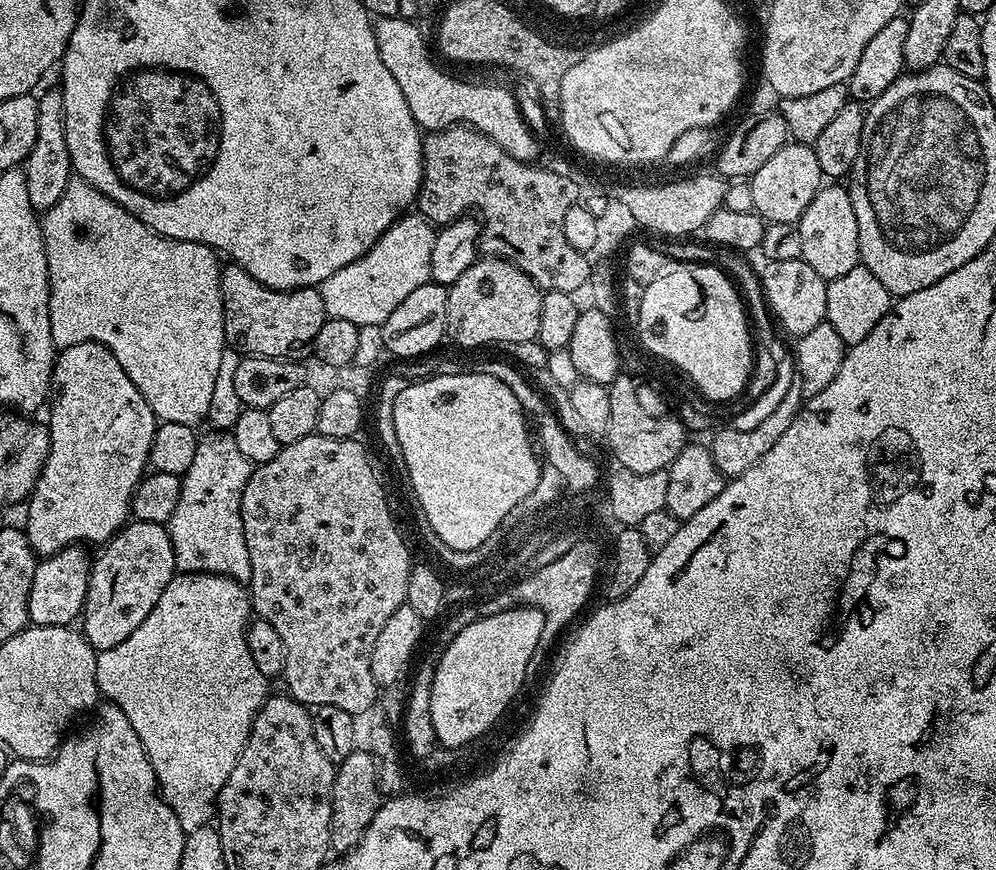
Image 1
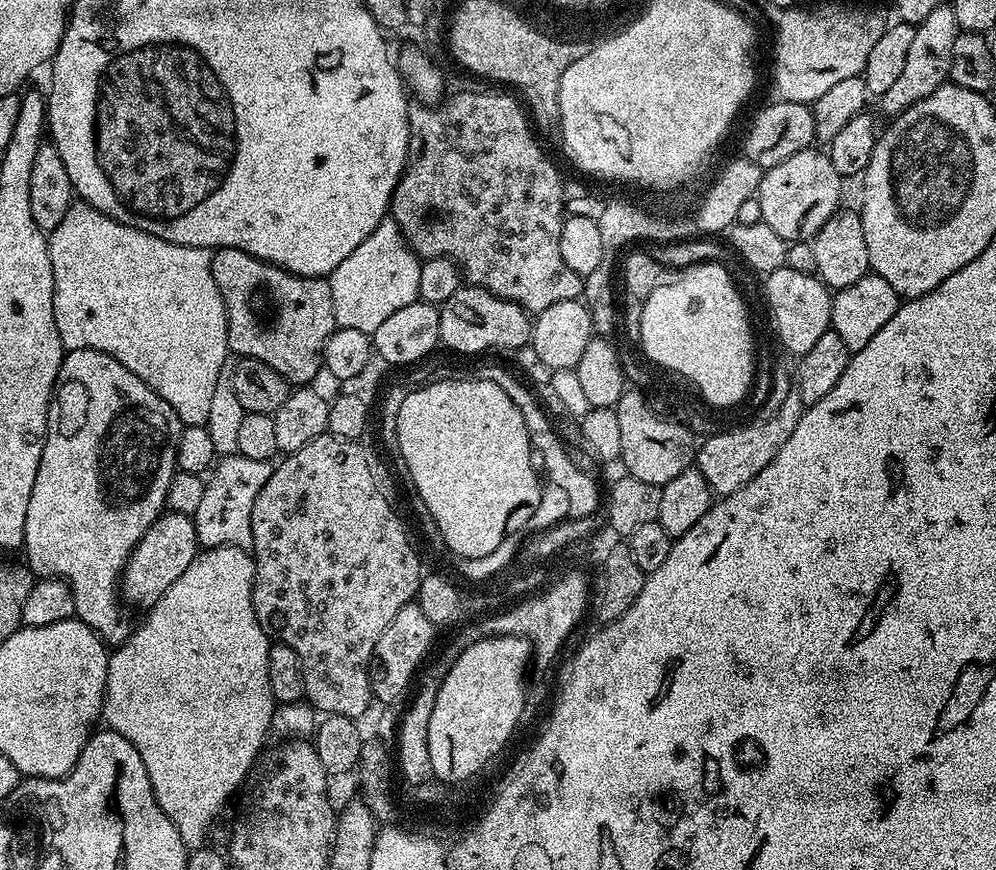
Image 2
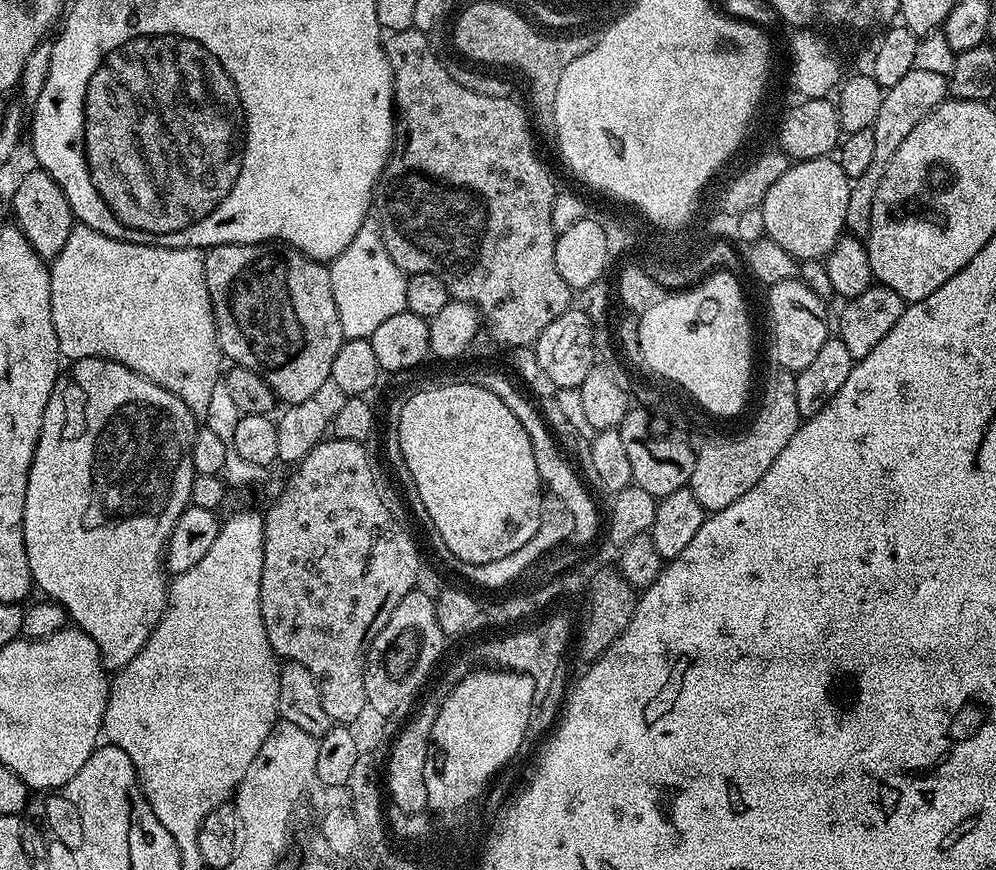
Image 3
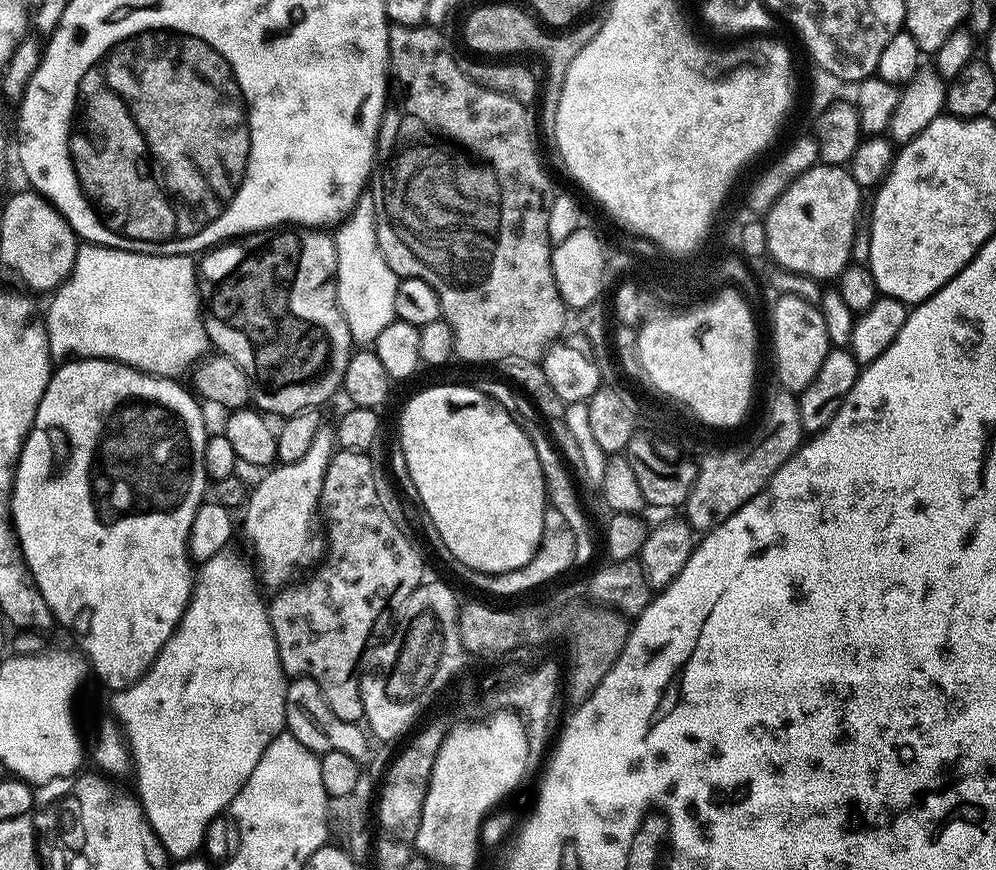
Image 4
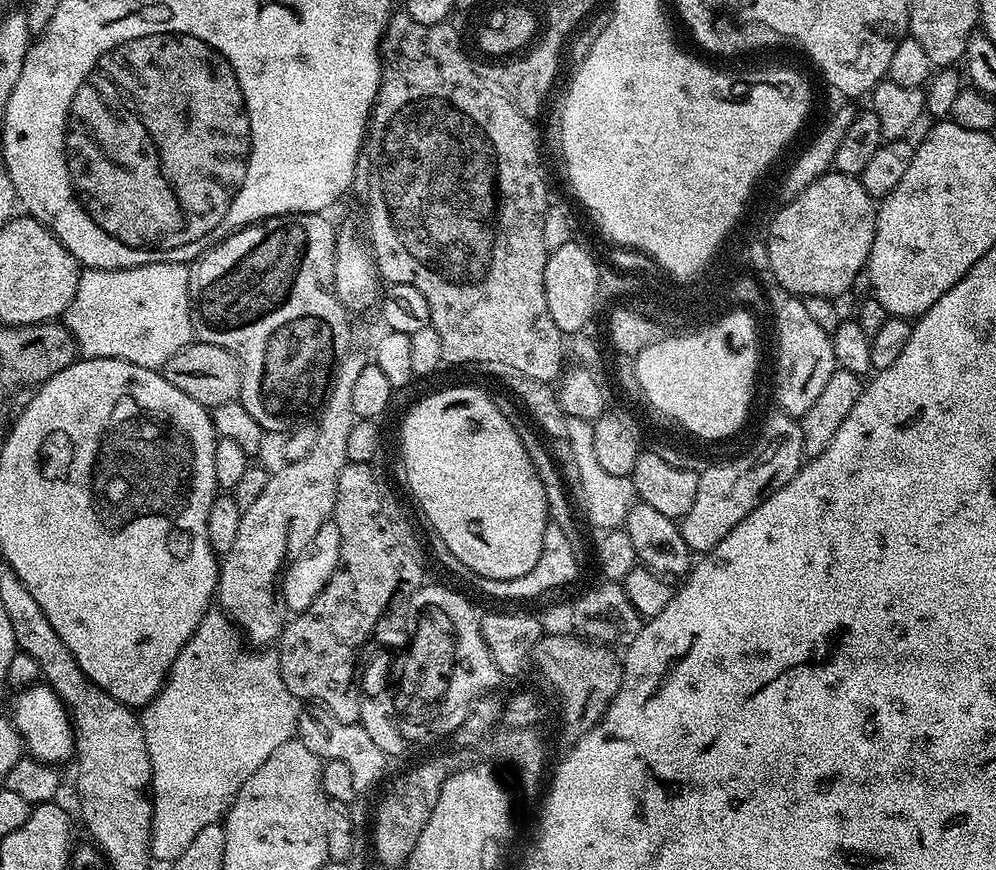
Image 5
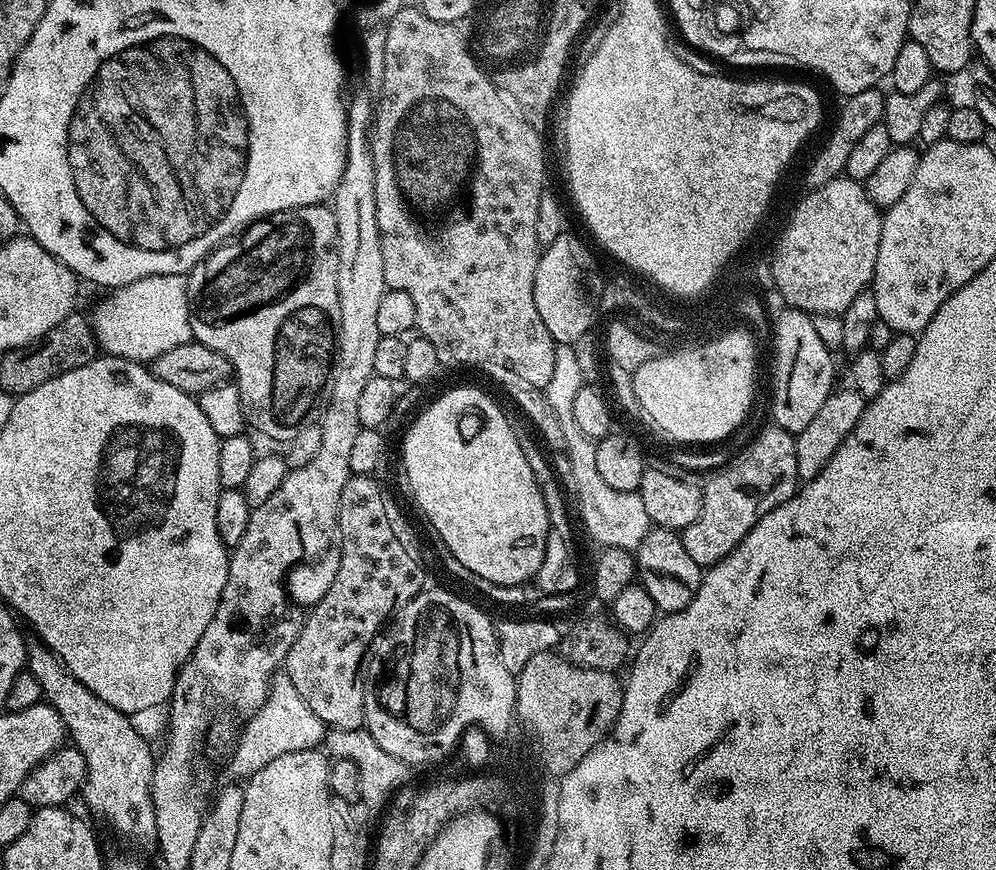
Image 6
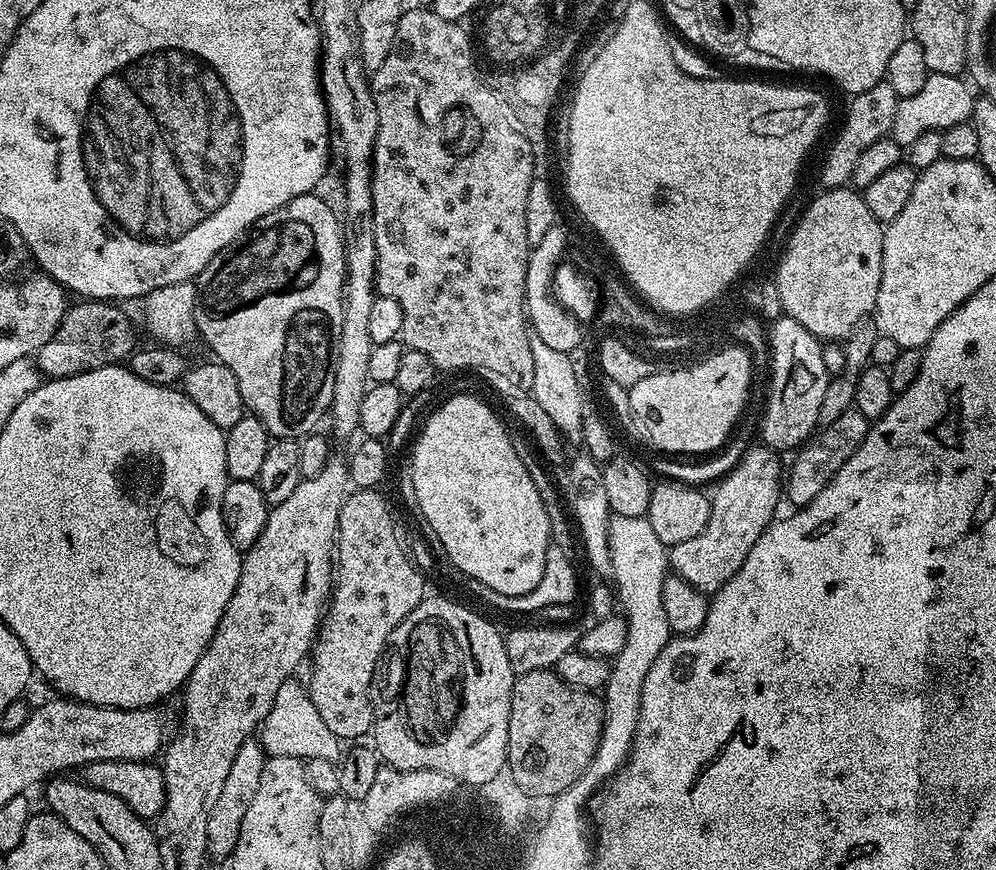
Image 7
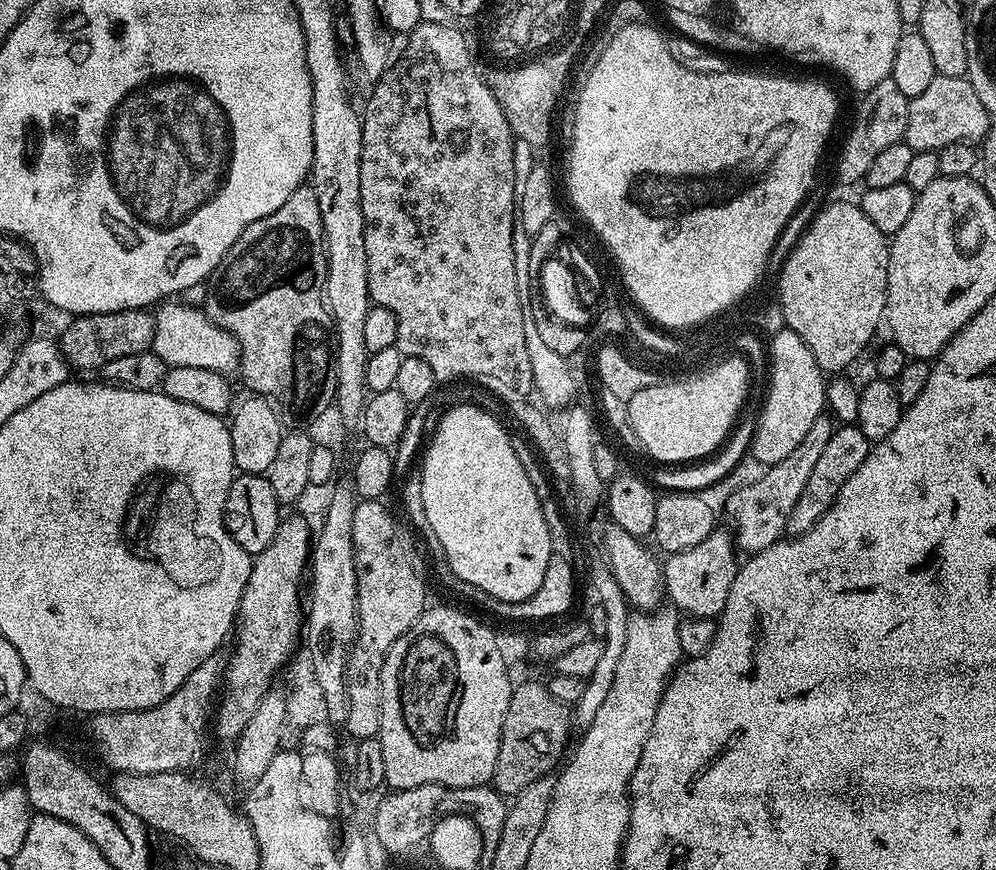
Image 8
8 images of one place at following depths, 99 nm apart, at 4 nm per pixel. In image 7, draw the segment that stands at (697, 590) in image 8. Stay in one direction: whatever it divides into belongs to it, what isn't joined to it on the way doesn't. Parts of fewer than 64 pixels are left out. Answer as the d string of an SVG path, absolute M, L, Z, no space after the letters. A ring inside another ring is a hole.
M748 447L740 461L715 485L716 493L710 496L712 509L706 530L687 542L671 545L668 552L671 571L699 592L715 594L738 574L754 542L758 542L760 535L773 523L780 500L782 504L782 468L780 472L777 449L759 447Z

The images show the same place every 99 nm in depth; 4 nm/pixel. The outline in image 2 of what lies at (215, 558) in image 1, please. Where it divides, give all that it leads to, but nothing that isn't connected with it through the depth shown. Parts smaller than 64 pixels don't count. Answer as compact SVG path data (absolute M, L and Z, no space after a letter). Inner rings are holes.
M232 452L230 456L223 456L215 463L212 470L214 479L211 478L205 485L202 501L199 502L199 508L194 513L196 521L197 541L206 548L209 547L249 547L252 543L252 516L253 506L257 494L261 492L262 486L270 478L273 463L266 460L256 460L246 458L239 453Z

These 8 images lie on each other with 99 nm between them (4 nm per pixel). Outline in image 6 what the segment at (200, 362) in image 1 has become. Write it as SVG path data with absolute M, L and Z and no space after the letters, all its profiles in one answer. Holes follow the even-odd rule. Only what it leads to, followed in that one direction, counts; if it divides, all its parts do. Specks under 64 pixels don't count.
M162 274L142 278L121 288L113 288L105 296L108 297L98 301L96 309L90 313L90 321L95 329L96 343L107 355L120 356L124 360L151 362L158 358L158 354L166 354L166 350L174 350L174 346L182 346L192 340L188 313L188 282L184 276Z

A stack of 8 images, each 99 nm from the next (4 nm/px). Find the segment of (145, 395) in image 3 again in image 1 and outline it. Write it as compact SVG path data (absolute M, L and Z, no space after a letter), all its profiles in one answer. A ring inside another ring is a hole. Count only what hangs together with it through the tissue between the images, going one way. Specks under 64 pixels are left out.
M98 342L59 349L52 382L52 413L46 419L48 460L26 504L26 535L40 558L71 544L103 545L129 523L132 496L146 475L158 427L150 402L130 382L112 351Z

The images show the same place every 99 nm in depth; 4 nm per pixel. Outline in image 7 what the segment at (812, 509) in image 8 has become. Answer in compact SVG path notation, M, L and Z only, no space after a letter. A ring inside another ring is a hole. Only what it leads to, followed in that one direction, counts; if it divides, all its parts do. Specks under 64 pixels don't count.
M855 406L838 414L838 418L834 418L834 422L823 425L793 455L797 456L792 460L792 469L789 472L787 469L786 472L787 503L789 500L792 503L791 507L798 509L814 502L814 498L818 498L818 494L822 494L822 490L828 485L830 478L834 478L834 474L838 474L838 470L842 470L846 458L850 458L850 454L854 454L854 450L858 450L858 446L862 446L869 427L870 422Z

